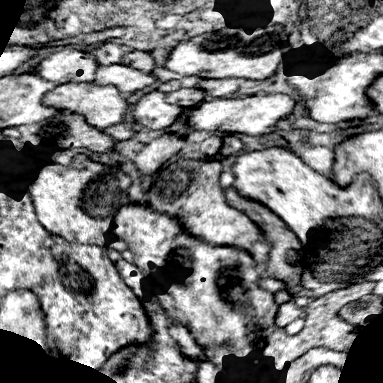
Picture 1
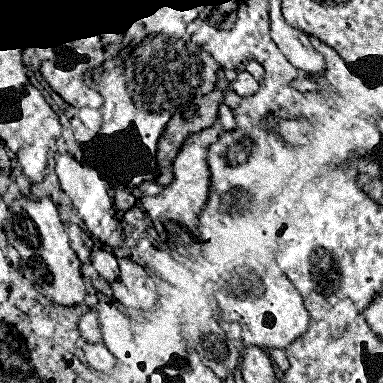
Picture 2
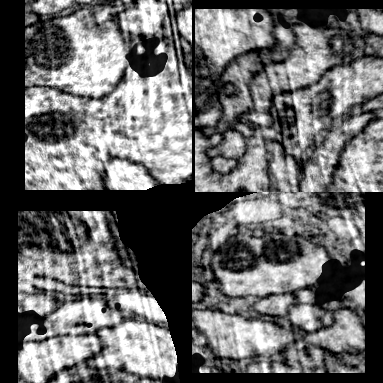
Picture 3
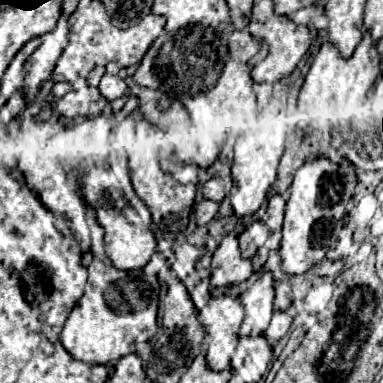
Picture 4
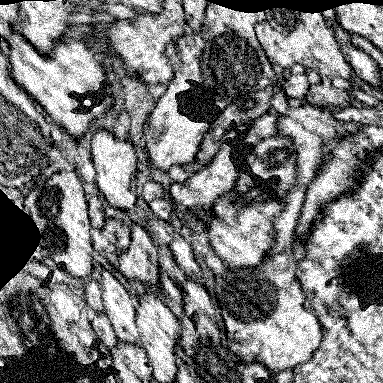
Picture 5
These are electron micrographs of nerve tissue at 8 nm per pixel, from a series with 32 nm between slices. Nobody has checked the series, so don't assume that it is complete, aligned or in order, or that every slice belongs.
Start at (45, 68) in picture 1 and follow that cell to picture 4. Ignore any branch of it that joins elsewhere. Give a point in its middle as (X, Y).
(251, 358)

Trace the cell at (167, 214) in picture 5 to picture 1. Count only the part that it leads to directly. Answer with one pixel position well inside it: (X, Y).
(209, 146)

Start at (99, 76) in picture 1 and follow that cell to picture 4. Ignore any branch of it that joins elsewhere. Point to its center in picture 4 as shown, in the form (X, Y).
(258, 301)

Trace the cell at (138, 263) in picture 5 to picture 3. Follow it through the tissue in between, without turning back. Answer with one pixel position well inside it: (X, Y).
(349, 334)

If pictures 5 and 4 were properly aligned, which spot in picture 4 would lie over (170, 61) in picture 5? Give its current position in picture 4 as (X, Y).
(260, 60)

